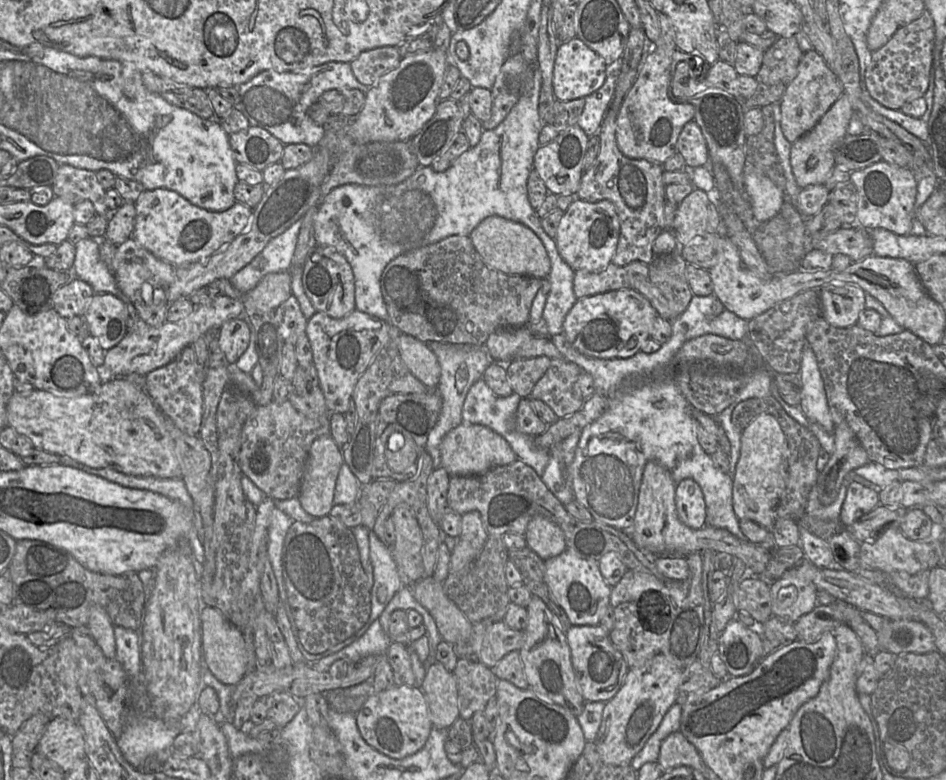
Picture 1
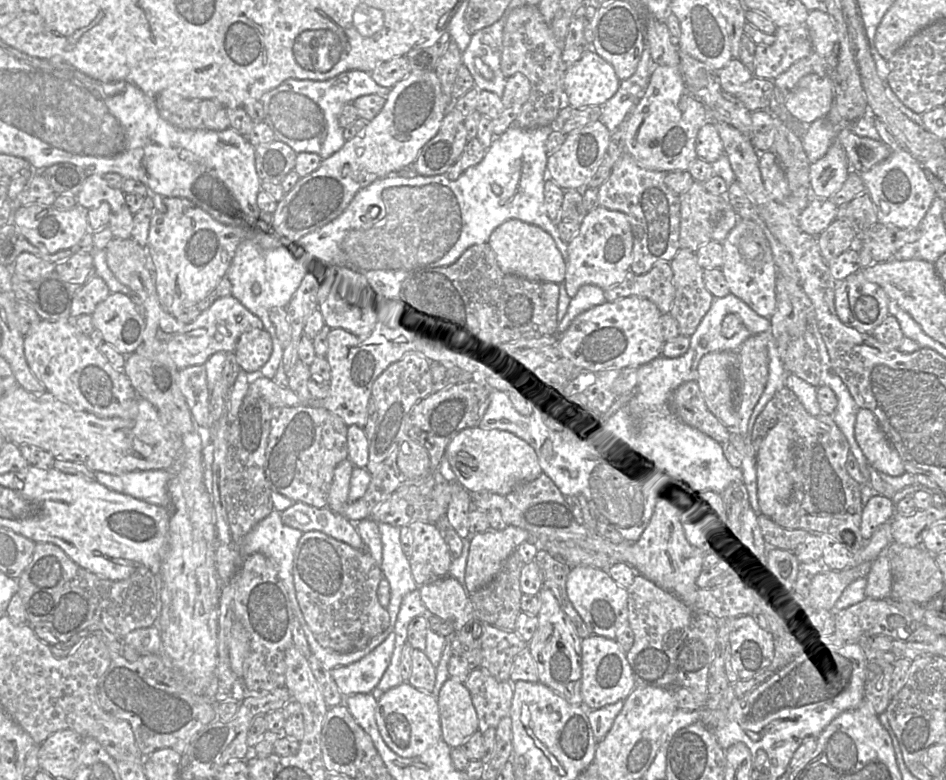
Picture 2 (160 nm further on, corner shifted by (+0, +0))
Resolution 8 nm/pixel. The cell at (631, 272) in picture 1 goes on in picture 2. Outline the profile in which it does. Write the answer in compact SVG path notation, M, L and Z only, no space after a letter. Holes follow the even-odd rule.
M658 263L645 274L637 275L629 271L621 283L604 290L604 296L608 302L629 296L646 298L653 302L662 314L668 314L675 296L672 279L670 264Z

